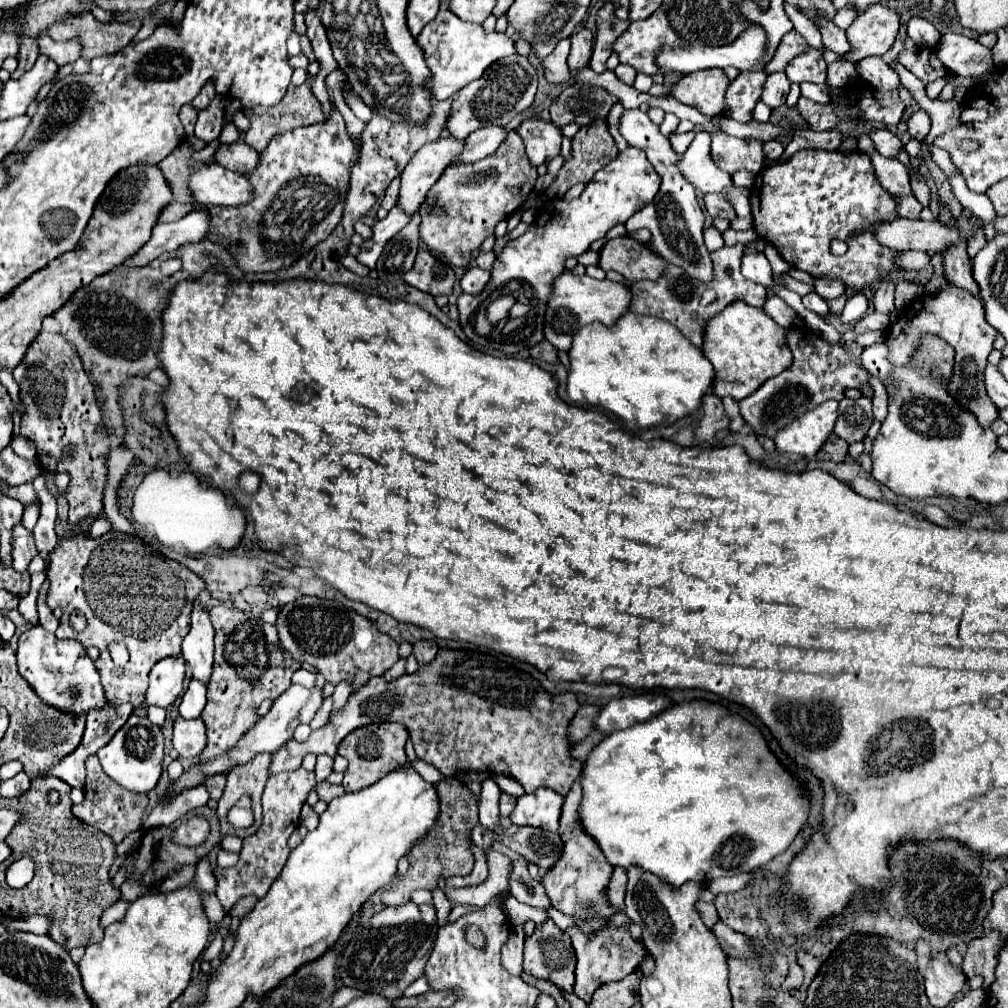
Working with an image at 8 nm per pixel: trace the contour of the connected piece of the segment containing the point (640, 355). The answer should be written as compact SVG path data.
M629 313L621 315L621 319L613 325L591 323L585 325L573 335L571 349L567 351L571 367L567 375L567 395L577 405L591 405L603 411L611 411L617 415L627 427L633 429L649 429L649 427L665 427L675 423L677 419L695 411L701 403L703 393L713 383L713 365L705 359L701 349L693 347L677 327L665 323L657 317Z

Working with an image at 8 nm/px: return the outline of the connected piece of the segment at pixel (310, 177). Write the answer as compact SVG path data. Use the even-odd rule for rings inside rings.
M333 109L331 119L325 123L297 127L293 131L275 135L275 139L269 141L265 151L259 153L259 165L253 171L245 173L253 189L253 199L237 207L205 205L205 211L209 211L211 219L209 237L205 239L221 243L227 251L231 251L237 267L243 273L271 273L283 267L291 267L317 243L327 239L329 233L335 229L335 225L339 223L347 199L347 183L351 167L357 163L357 153L359 151L351 135L347 133L345 121L337 109Z

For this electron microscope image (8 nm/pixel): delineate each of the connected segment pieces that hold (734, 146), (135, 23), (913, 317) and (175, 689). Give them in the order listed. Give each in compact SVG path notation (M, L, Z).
M717 129L711 131L711 159L729 175L741 169L759 173L765 163L763 143L757 139L735 139Z
M85 13L55 23L53 27L49 27L49 35L53 35L55 41L79 39L83 47L81 57L89 61L121 51L125 45L131 43L141 25L141 19L133 19L131 23L99 23L91 13Z
M947 285L935 295L925 293L923 297L913 299L909 307L903 307L897 321L887 327L885 337L889 339L889 363L907 365L911 361L913 351L917 349L921 333L935 333L955 349L955 369L947 387L949 395L953 395L961 403L961 407L971 411L981 423L981 427L989 427L999 417L999 411L985 391L983 369L987 365L989 353L993 351L993 339L997 331L985 321L981 299L953 285Z
M181 657L163 659L155 663L149 673L149 687L145 691L145 703L141 705L141 709L147 709L151 705L167 709L181 693L183 679L185 679L185 661Z

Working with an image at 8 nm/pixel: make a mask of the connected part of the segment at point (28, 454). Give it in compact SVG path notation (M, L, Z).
M13 437L13 441L11 441L11 449L19 455L19 457L23 457L23 459L33 459L35 457L35 443L29 443L29 439L25 439L25 437Z

